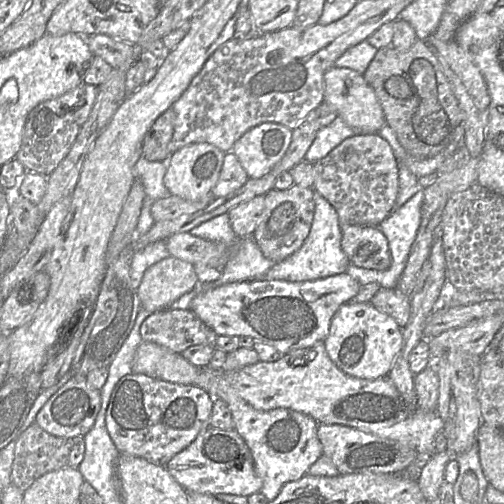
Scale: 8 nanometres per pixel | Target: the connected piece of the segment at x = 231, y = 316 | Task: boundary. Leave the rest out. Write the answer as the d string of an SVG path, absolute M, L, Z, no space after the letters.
M347 273L304 282L242 281L225 284L197 294L190 309L218 336L248 336L276 348L282 355L297 349L312 347L318 341L324 341L330 329L332 318L345 303L352 301L361 285Z

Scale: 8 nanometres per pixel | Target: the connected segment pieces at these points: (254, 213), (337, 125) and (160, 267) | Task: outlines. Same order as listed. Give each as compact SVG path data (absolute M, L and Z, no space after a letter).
M265 195L243 202L230 210L229 222L238 238L251 237L257 228L265 207Z
M337 117L328 126L321 128L309 150L306 153L305 160L309 164L326 157L345 139L361 135L353 128L349 127L340 117Z
M169 256L146 269L137 288L140 306L152 313L169 309L181 296L193 291L199 285L195 267L183 260Z

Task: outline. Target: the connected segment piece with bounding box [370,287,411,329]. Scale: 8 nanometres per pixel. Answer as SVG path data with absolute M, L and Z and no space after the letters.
M380 287L370 302L377 310L391 316L400 328L407 325L411 315L411 302L398 289Z

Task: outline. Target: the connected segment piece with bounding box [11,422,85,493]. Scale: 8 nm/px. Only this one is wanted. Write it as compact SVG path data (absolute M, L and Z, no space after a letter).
M36 422L23 431L15 441L11 483L23 493L36 479L47 472L62 468L78 468L85 455L84 437L62 438L53 436L44 431Z

